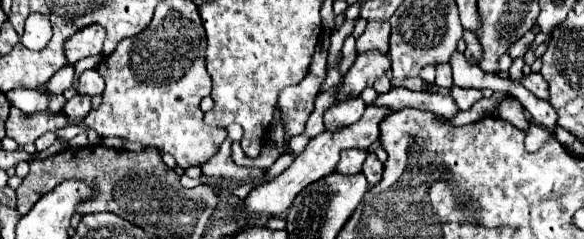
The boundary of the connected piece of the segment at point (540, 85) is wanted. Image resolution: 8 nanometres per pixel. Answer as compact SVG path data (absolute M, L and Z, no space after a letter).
M530 73L530 75L524 75L522 77L522 85L534 93L538 99L548 99L550 97L550 87L546 83L546 79L540 75L540 73Z

